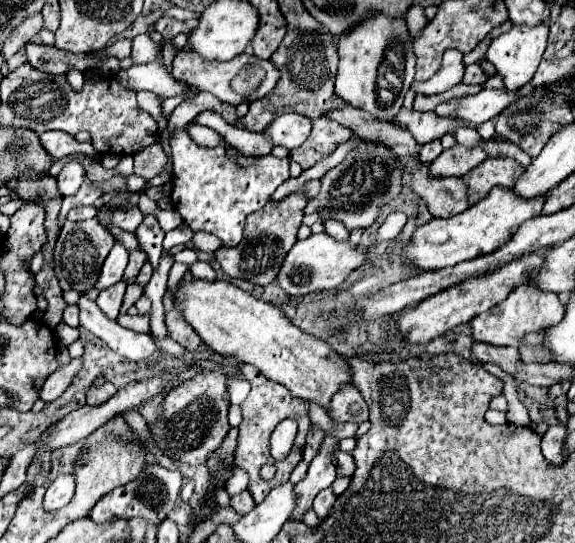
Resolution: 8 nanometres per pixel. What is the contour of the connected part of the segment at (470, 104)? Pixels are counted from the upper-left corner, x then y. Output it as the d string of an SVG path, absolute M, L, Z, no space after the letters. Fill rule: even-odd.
M485 88L481 94L457 98L437 106L437 116L453 116L471 124L483 124L499 116L505 108L515 104L521 98L517 92L507 92L503 88Z

